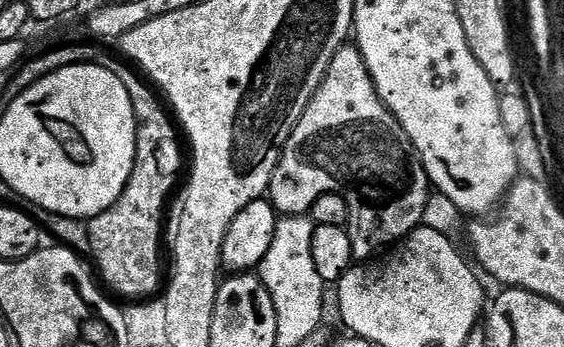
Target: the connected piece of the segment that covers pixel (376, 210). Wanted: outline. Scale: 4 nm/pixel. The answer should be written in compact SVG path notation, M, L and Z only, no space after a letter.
M353 43L342 45L339 52L335 55L335 59L331 59L331 63L327 67L327 75L319 83L319 87L315 91L311 103L307 103L307 111L303 111L303 119L299 119L299 123L295 123L295 127L283 147L279 163L271 175L267 199L272 203L273 208L277 210L278 214L300 217L308 214L309 208L313 206L315 199L319 199L319 195L327 195L328 193L339 193L341 198L347 203L347 211L349 212L347 228L349 238L353 244L353 260L357 263L368 262L370 259L376 258L382 251L388 250L390 247L404 241L412 229L418 228L424 222L425 208L429 200L431 200L429 176L426 175L421 161L417 158L414 147L409 142L409 136L403 131L403 127L397 122L395 115L379 99L379 95L375 91L375 83L363 63L363 55L358 51L356 44Z

